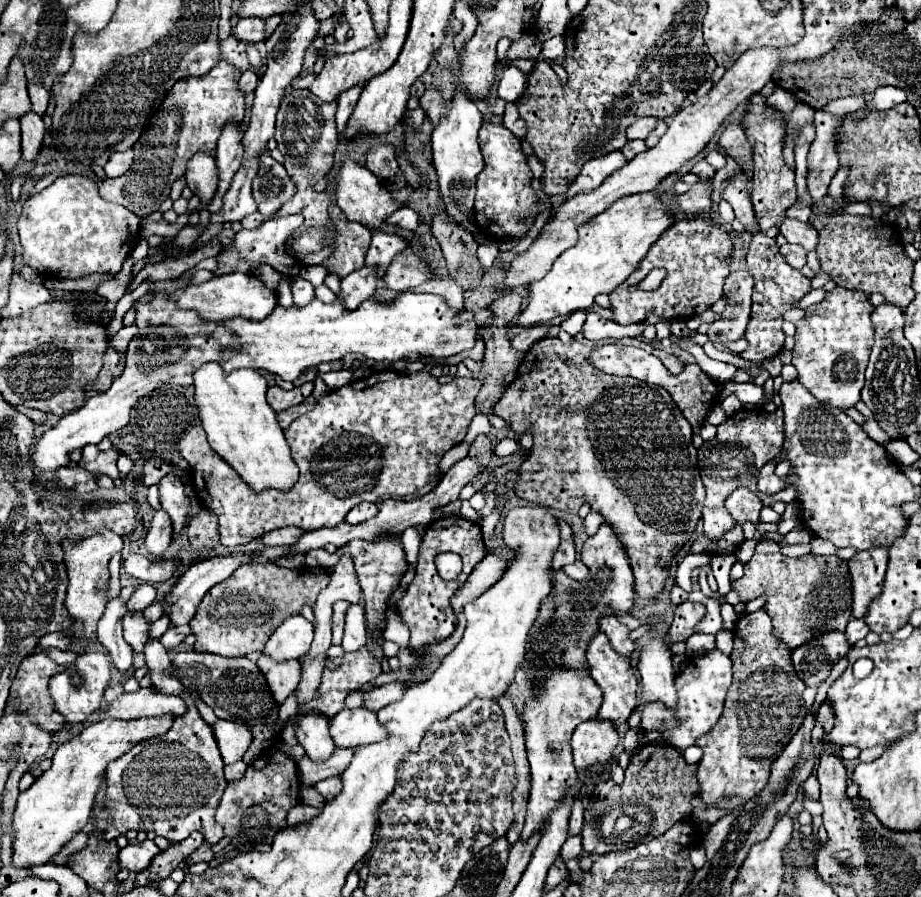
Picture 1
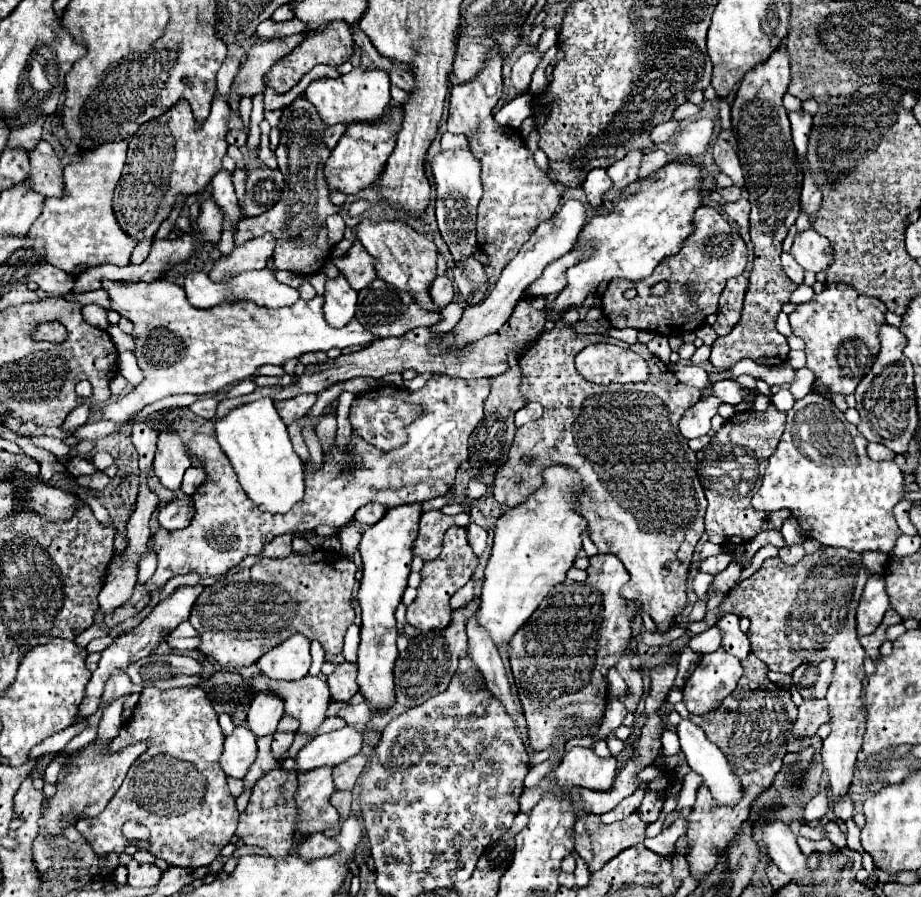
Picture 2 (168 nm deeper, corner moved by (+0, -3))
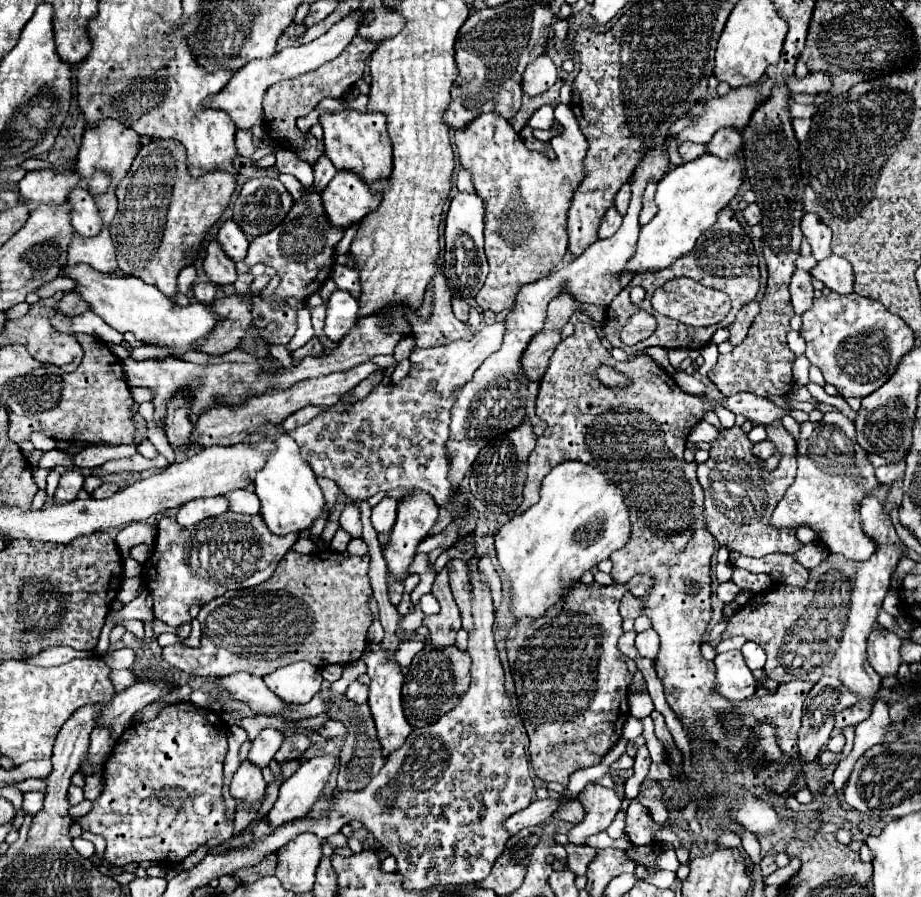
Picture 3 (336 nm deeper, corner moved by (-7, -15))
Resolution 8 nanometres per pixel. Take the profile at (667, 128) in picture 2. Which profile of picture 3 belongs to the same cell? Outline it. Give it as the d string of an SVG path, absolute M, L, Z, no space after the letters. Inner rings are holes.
M683 142L679 144L679 156L689 162L689 160L695 160L699 158L701 154L705 154L705 146L703 144L695 144L695 142Z

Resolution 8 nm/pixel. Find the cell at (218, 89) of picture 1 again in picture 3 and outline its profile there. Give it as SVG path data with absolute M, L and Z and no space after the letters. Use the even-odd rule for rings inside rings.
M151 140L143 144L127 178L117 188L119 212L111 222L111 238L117 250L119 268L131 276L141 278L147 284L155 284L163 290L171 300L177 292L177 276L181 268L187 264L185 252L191 250L191 260L205 236L205 232L217 222L217 218L227 208L231 194L235 190L235 174L225 170L209 170L199 178L193 178L187 170L187 152L177 140Z

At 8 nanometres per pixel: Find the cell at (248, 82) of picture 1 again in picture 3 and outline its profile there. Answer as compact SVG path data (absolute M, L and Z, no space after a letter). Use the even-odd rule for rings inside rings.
M237 130L235 144L237 144L237 152L247 158L257 150L257 146L253 142L253 130Z

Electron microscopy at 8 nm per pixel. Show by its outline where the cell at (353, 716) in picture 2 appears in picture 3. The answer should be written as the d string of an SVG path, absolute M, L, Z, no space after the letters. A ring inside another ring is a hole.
M329 720L329 722L319 730L319 734L321 734L323 738L345 736L345 734L347 734L347 726L345 726L343 722L339 722L339 720Z

